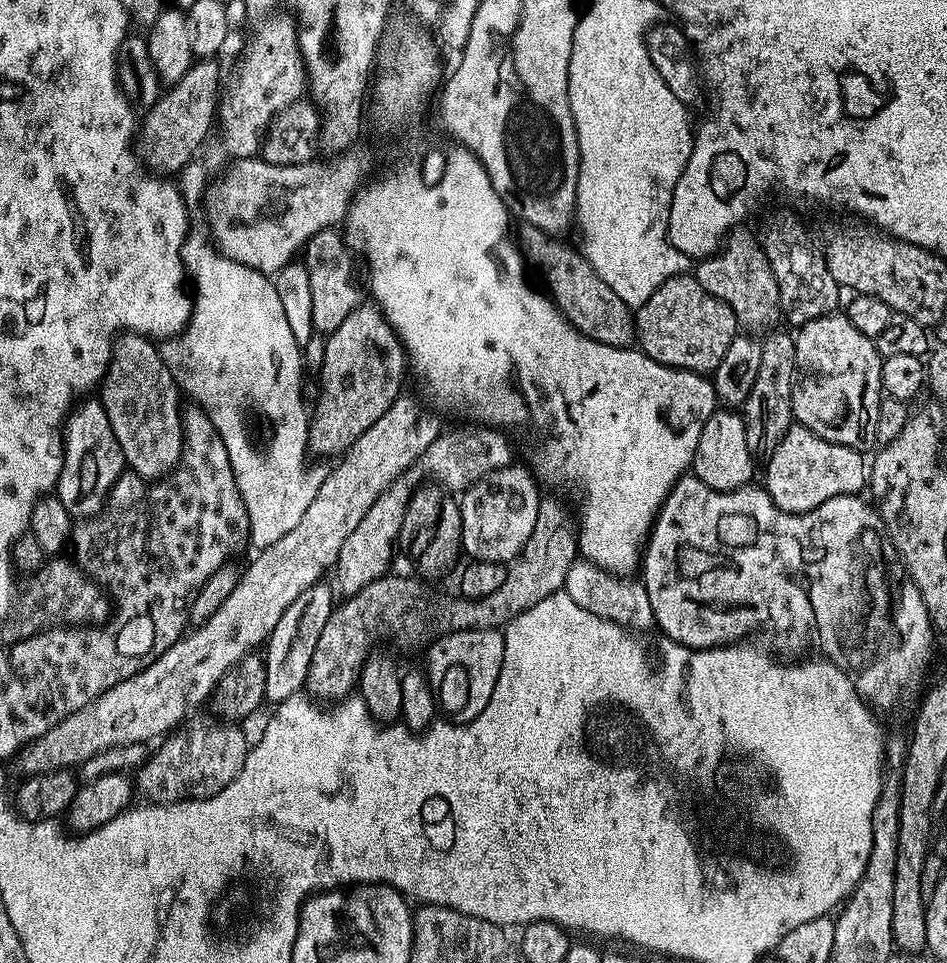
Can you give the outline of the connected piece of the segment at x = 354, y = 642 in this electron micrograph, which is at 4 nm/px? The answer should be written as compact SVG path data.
M545 495L538 506L538 518L534 521L534 530L530 533L530 539L521 550L519 556L507 565L508 573L506 582L494 590L494 594L488 594L486 598L467 600L465 596L453 595L453 600L447 600L440 596L437 600L427 600L424 597L424 588L419 584L419 579L411 580L408 576L392 576L386 574L380 580L370 582L370 586L362 586L354 596L349 596L343 602L337 603L329 611L324 628L318 634L318 646L314 646L314 658L310 658L310 670L308 671L307 691L320 702L339 702L349 695L357 687L360 679L360 671L366 662L366 658L374 650L372 644L383 636L389 636L397 640L402 647L408 648L416 644L420 636L432 636L431 638L447 636L449 632L461 632L462 630L486 630L487 628L503 629L518 614L530 610L530 606L538 606L542 598L550 598L550 594L561 591L566 582L566 574L570 574L570 566L578 558L578 520L572 512L560 500Z

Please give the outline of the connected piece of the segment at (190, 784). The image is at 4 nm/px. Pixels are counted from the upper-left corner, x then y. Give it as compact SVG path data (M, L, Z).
M193 715L183 726L165 735L159 741L160 749L157 752L155 749L148 761L135 769L135 791L139 795L141 792L147 803L172 804L176 800L204 800L230 786L232 779L242 770L250 747L250 740L244 737L240 729L243 727L239 723L225 722L215 715L207 715Z

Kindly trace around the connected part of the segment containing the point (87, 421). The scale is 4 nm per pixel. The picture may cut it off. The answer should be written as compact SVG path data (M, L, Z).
M96 398L81 399L69 412L62 431L64 465L54 494L73 518L95 516L103 508L110 489L126 472L118 438L114 438L114 430L110 426L110 418L106 418L104 405Z

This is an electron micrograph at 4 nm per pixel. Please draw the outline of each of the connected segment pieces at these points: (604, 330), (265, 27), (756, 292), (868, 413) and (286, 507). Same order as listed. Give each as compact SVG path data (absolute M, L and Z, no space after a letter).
M521 223L520 241L518 247L526 257L527 263L532 264L540 271L544 279L543 287L547 295L552 297L552 303L556 311L561 312L573 328L583 332L592 340L602 342L606 346L615 348L629 347L636 338L636 321L633 309L624 302L612 290L602 282L602 278L596 276L596 272L590 266L583 252L563 244L563 239L553 238L549 233L538 230L534 226Z
M273 14L255 25L256 33L248 40L240 65L236 68L236 81L218 100L218 130L224 139L224 148L232 158L252 158L264 143L268 123L290 102L305 95L308 71L300 53L300 33L296 18L291 14Z
M737 226L727 233L719 251L703 257L699 261L700 265L694 268L694 275L702 290L714 294L714 298L726 302L726 306L732 308L741 329L760 334L771 329L776 319L781 319L778 282L774 282L774 270L770 270L763 243L757 233L755 236L750 229L744 227L748 226Z
M839 311L828 316L814 318L799 325L796 338L796 388L792 392L792 414L795 423L809 428L818 438L834 442L838 446L850 446L857 450L877 447L874 429L878 426L878 406L882 395L883 359L876 349L875 339L856 329L847 314Z
M203 158L192 160L178 173L178 187L188 211L188 233L180 253L191 291L194 293L192 316L184 331L167 346L160 348L160 357L176 379L177 388L187 399L188 396L192 399L189 401L195 407L201 408L212 419L222 442L230 450L236 450L239 444L248 444L252 440L251 434L244 429L244 412L257 408L262 415L268 416L268 424L272 427L268 449L259 452L256 448L244 448L240 457L237 455L232 462L235 485L242 494L248 514L248 540L253 544L253 549L260 551L274 545L283 535L290 534L298 526L299 519L306 514L307 507L320 488L321 479L304 469L310 412L309 409L308 412L304 409L304 392L300 389L300 379L306 376L306 369L302 346L290 332L275 283L265 273L221 256L212 243L205 204L209 182L208 164Z

